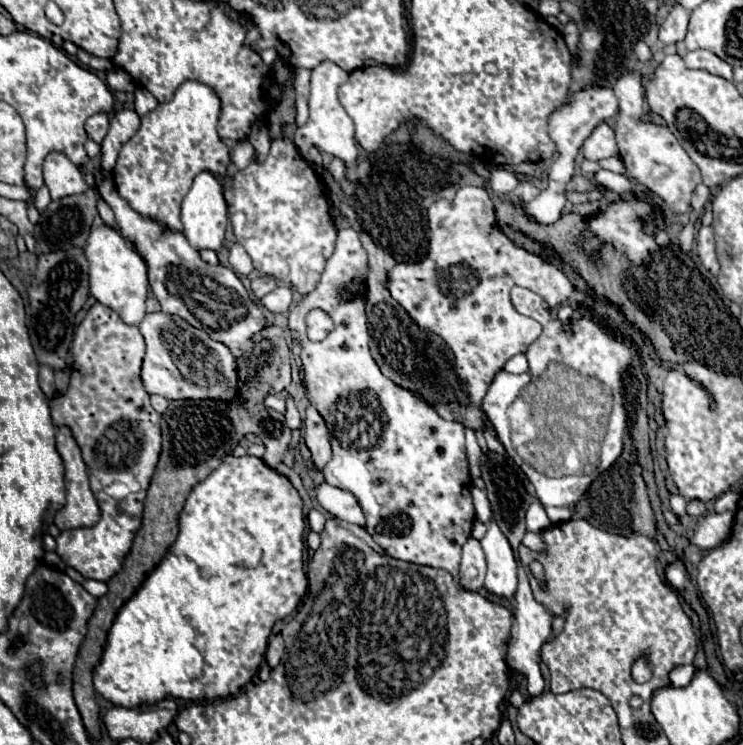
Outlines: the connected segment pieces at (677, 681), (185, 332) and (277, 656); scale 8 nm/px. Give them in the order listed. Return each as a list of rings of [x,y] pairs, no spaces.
[[[683,665],[683,667],[673,669],[673,673],[669,675],[669,679],[671,679],[671,683],[675,687],[687,687],[691,683],[693,675],[695,675],[695,667],[693,665]]]
[[[147,313],[139,323],[139,329],[147,343],[147,355],[143,359],[141,379],[147,393],[161,395],[165,399],[205,399],[217,397],[231,401],[237,395],[237,363],[231,351],[209,337],[203,329],[189,325],[179,315]]]
[[[281,633],[271,635],[271,639],[269,639],[269,647],[267,647],[267,653],[265,653],[265,659],[267,659],[269,667],[275,667],[275,665],[281,661],[283,651],[285,651],[285,643],[283,643]]]

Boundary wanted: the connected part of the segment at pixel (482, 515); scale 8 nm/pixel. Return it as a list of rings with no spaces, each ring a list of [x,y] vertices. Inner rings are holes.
[[[473,487],[471,489],[471,495],[473,495],[473,504],[475,513],[477,513],[477,519],[481,523],[489,523],[489,517],[491,517],[491,503],[487,499],[487,493],[479,487]]]

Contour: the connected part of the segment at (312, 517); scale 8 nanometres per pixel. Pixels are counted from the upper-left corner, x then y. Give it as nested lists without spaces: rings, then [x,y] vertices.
[[[311,509],[311,511],[309,511],[309,515],[307,515],[307,523],[309,523],[311,531],[321,533],[321,529],[323,529],[323,525],[325,525],[325,517],[323,517],[317,509]]]

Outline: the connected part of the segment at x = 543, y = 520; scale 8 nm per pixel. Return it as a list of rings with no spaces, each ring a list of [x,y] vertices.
[[[533,501],[529,505],[527,515],[525,515],[525,523],[527,523],[527,531],[533,531],[533,533],[541,533],[551,525],[551,521],[539,501]]]

